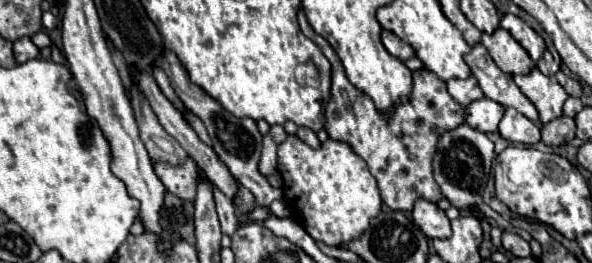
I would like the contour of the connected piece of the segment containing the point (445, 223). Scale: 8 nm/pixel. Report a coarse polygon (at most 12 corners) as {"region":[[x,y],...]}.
{"region":[[417,200],[413,220],[427,238],[449,238],[447,214]]}

